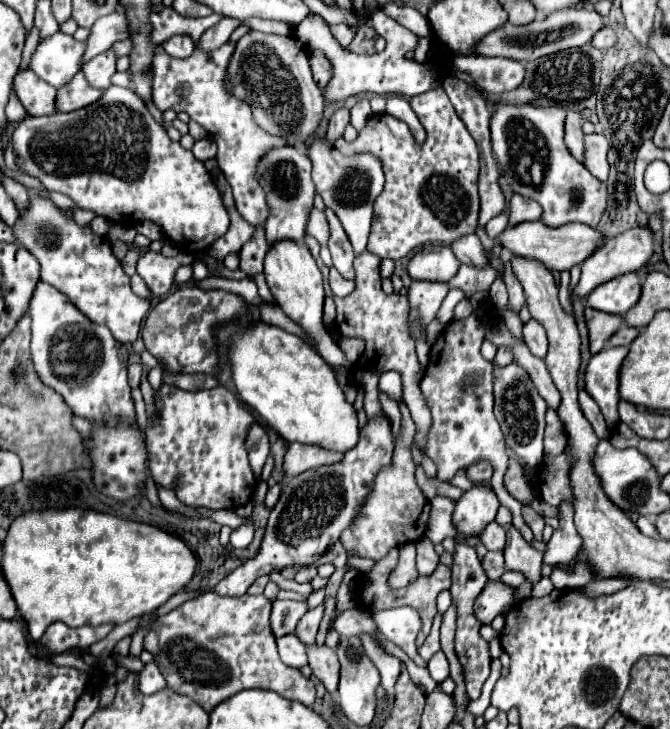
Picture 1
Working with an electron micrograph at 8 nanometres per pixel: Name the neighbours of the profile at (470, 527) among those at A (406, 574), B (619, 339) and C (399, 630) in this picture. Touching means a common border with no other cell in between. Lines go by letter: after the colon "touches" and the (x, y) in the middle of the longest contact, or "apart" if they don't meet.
A: apart
B: apart
C: apart

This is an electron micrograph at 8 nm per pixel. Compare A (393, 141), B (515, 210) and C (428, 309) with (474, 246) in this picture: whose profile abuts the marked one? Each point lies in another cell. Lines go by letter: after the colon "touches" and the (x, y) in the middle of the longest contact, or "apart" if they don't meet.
A: touches (461, 238)
B: apart
C: apart

